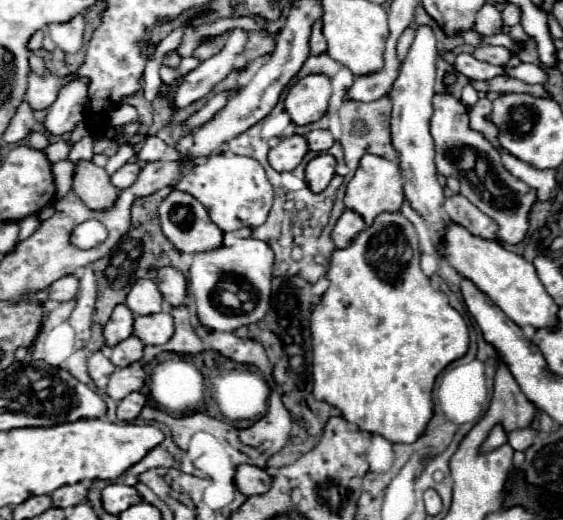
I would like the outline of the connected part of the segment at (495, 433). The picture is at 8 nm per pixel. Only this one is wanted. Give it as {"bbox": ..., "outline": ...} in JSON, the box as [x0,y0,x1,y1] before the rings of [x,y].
{"bbox":[483,427,507,451],"outline":[[[495,427],[491,431],[491,435],[487,437],[487,441],[483,443],[483,451],[493,451],[493,449],[501,447],[503,443],[507,443],[507,433],[501,427]]]}

